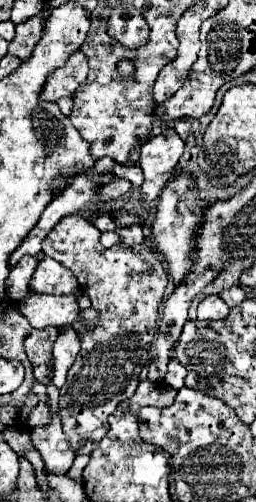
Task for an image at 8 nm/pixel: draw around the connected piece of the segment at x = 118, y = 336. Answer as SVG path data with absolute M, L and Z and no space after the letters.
M82 215L64 217L44 239L42 251L72 269L80 287L90 297L92 307L102 315L92 331L84 331L82 325L76 323L82 349L60 389L64 433L76 453L92 453L108 431L108 415L120 401L134 395L138 375L142 367L150 363L148 353L158 309L168 285L168 267L162 255L152 253L146 242L133 247L118 243L112 249L104 249L100 245L100 231Z

